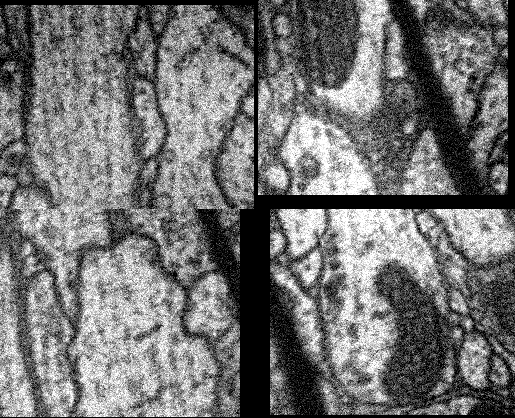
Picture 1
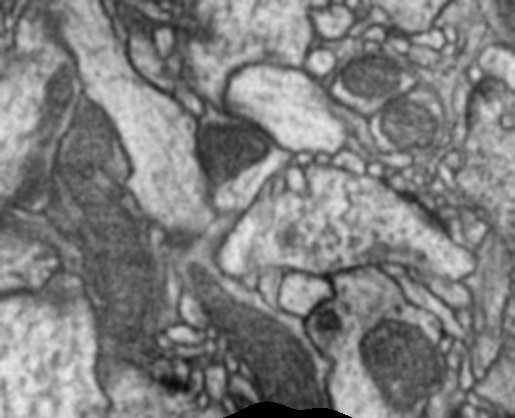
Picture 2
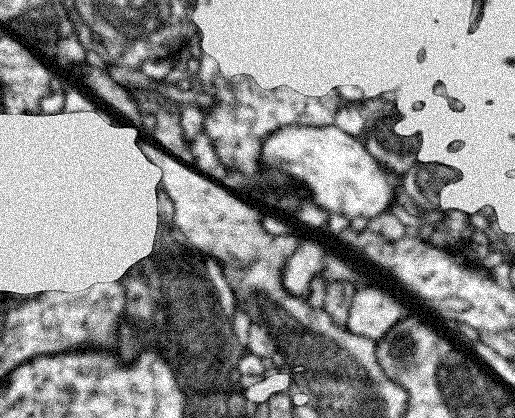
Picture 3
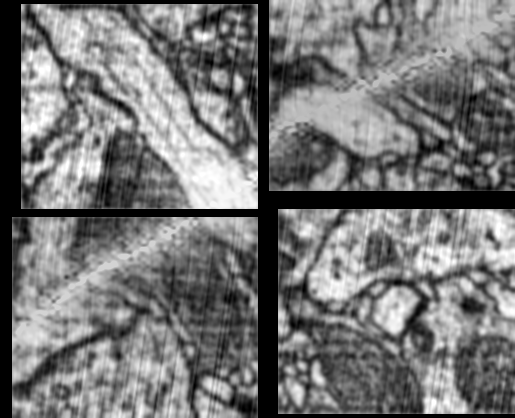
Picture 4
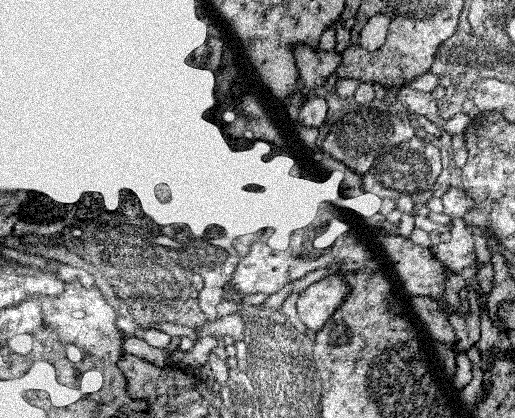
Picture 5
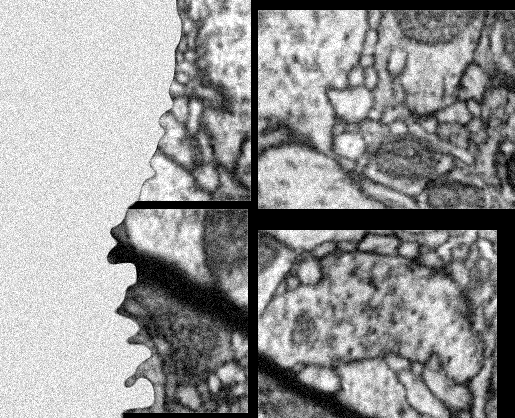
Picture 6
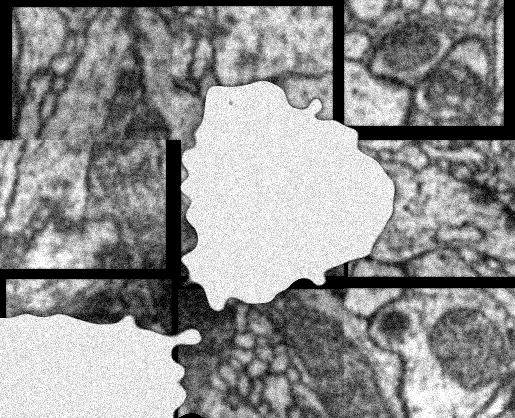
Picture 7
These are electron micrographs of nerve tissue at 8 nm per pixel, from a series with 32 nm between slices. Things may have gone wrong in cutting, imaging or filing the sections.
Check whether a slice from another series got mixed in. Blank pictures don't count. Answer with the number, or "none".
1

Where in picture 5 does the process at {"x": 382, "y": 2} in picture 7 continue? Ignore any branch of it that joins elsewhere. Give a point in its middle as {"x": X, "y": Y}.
{"x": 315, "y": 67}

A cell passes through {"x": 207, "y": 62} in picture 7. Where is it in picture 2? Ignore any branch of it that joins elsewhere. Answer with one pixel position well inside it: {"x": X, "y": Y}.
{"x": 165, "y": 37}

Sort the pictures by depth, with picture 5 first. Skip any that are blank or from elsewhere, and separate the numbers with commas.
5, 4, 6, 2, 3, 7

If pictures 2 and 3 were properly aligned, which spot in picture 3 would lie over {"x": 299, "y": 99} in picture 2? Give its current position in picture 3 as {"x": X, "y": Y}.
{"x": 340, "y": 154}

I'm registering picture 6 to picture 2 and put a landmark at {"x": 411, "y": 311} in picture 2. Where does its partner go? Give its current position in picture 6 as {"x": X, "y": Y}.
{"x": 413, "y": 415}

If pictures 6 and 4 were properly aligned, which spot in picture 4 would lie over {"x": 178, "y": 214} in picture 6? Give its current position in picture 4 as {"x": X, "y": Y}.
{"x": 226, "y": 174}

